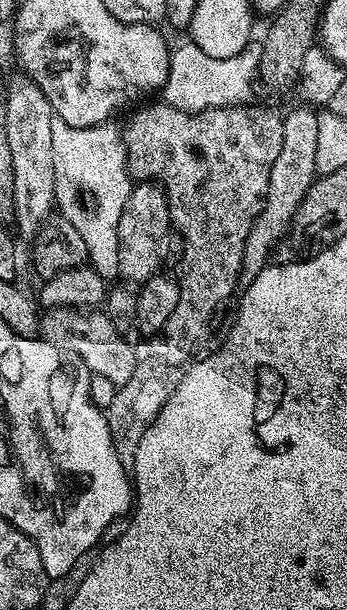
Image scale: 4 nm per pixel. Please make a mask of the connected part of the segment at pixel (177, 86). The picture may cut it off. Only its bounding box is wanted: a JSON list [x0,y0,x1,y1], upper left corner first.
[161,41,262,113]

